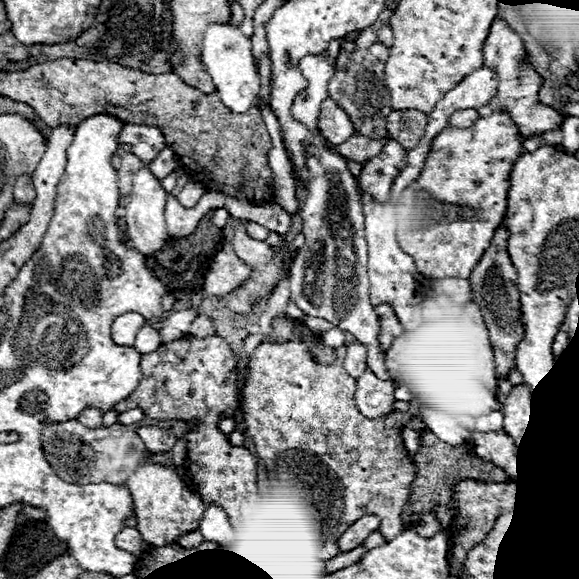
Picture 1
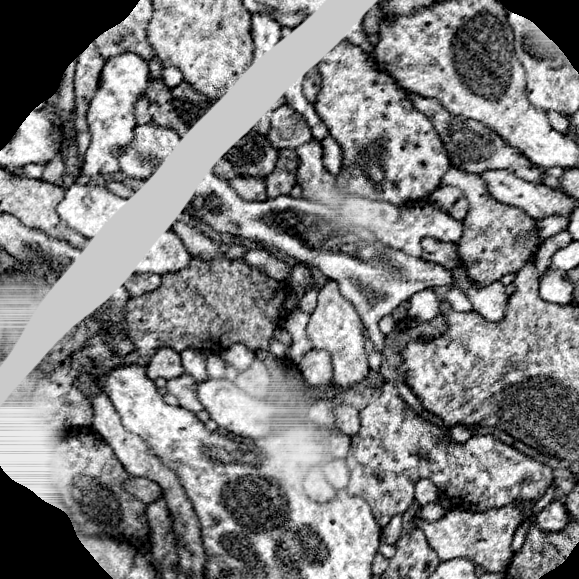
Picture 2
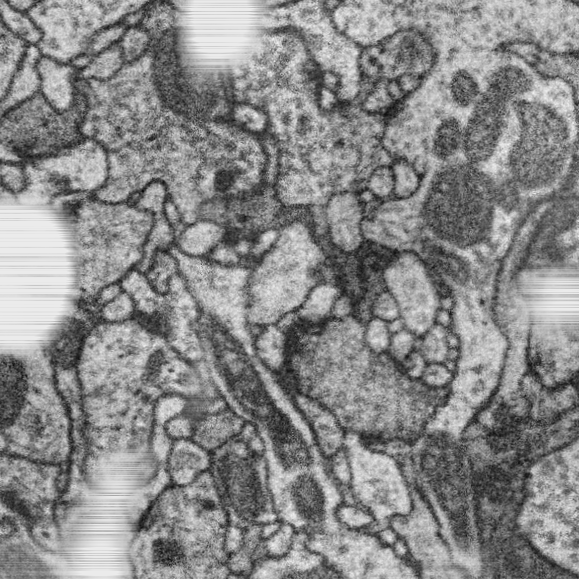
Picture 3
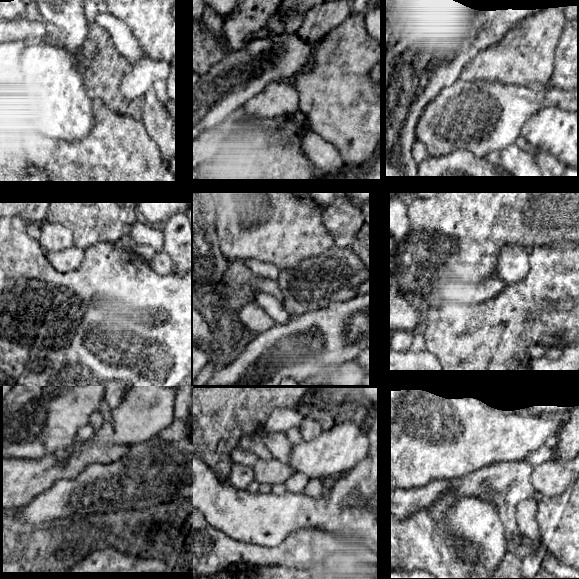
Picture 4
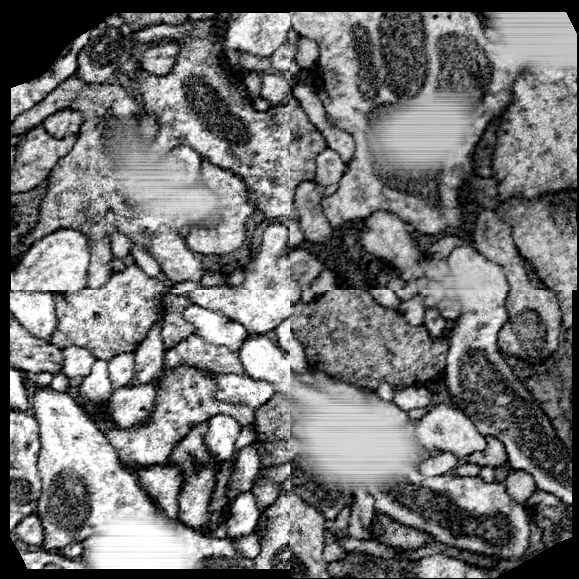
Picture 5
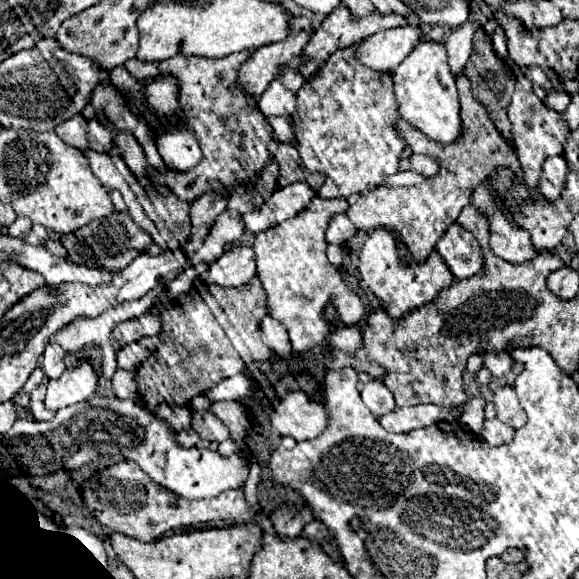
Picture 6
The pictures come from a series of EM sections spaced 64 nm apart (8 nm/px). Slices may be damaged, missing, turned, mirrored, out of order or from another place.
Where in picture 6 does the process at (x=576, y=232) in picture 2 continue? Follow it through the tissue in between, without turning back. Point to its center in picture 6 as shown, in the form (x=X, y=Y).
(x=427, y=95)

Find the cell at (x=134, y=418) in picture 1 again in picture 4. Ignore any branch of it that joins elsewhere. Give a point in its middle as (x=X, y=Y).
(x=144, y=234)

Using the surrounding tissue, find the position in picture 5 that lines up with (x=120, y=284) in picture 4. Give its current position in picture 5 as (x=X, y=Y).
(x=346, y=88)

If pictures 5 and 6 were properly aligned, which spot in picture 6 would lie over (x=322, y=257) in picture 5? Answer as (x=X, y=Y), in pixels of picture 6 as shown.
(x=303, y=351)

